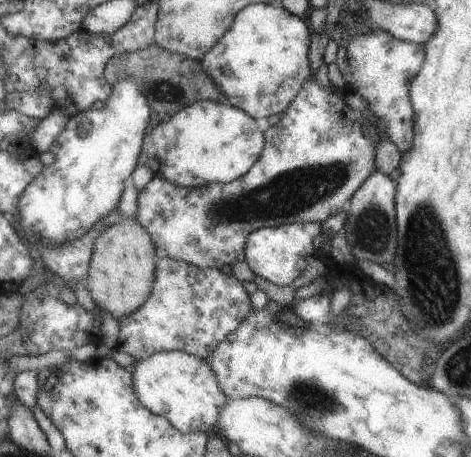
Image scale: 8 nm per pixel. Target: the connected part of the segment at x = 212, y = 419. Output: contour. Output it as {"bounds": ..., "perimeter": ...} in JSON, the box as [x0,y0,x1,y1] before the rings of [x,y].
{"bounds":[130,350,229,433],"perimeter":[[[180,350],[160,351],[136,361],[130,367],[138,400],[151,413],[163,416],[183,433],[216,433],[219,414],[229,401],[217,381],[217,374],[206,359]]]}

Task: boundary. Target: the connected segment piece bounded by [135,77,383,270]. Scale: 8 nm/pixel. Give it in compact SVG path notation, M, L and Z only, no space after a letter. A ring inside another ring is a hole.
M314 77L306 80L302 85L302 90L296 95L296 98L290 102L289 107L286 108L281 119L275 124L270 126L265 133L263 133L264 144L260 158L256 164L245 172L241 177L231 180L227 183L211 182L205 185L198 185L197 187L186 188L176 186L173 182L167 181L158 175L154 175L150 182L144 188L138 190L136 201L136 214L135 221L146 229L150 234L150 238L154 243L155 256L158 258L171 258L175 261L184 261L187 265L197 266L199 269L218 269L224 266L233 266L236 262L245 260L245 246L247 238L256 229L262 227L275 227L284 223L321 223L328 217L331 217L336 211L342 210L348 204L353 192L358 190L358 187L370 176L370 173L376 169L374 155L376 152L376 140L383 138L376 123L366 115L364 112L356 112L343 102L343 95L345 89L336 89L332 86L329 88L322 88ZM368 117L370 124L375 128L374 130L364 134L361 130L361 119Z

